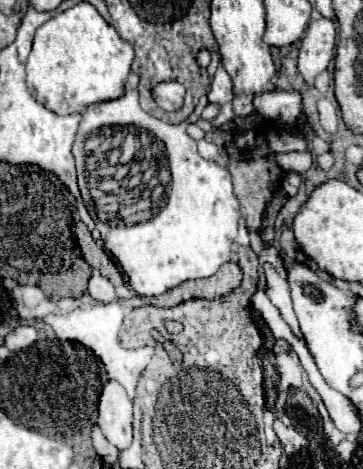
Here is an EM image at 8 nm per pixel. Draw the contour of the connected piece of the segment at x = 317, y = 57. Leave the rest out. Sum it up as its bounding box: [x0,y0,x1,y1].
[297,18,337,86]

